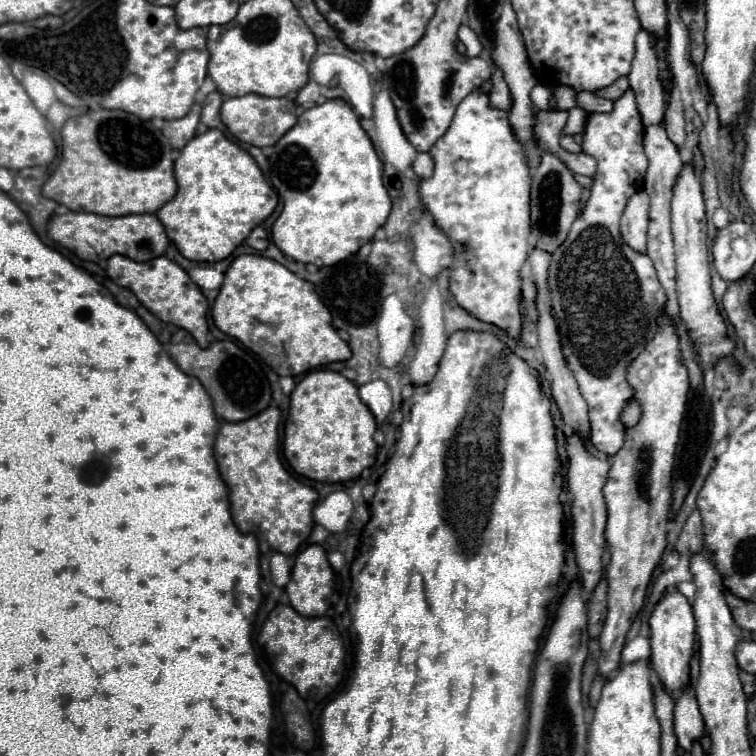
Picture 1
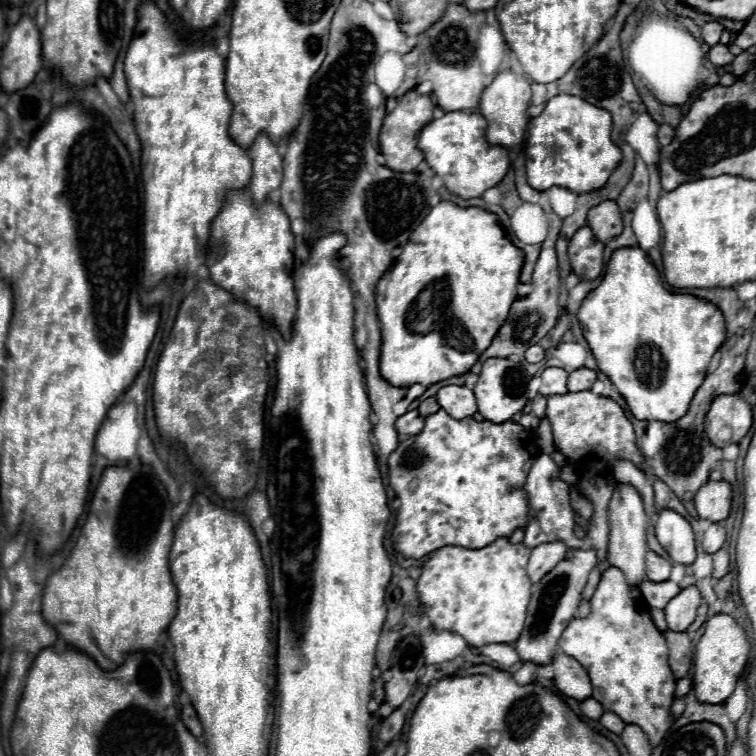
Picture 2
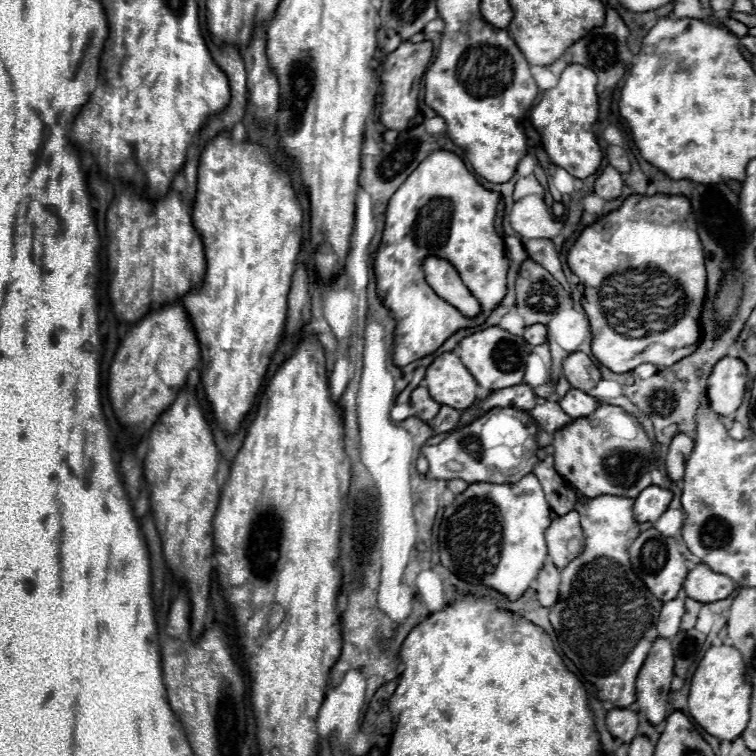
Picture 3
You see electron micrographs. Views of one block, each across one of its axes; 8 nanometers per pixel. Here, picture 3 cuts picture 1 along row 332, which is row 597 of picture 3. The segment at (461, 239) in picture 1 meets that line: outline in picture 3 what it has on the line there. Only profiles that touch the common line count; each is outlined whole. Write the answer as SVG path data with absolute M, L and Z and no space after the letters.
M528 474L516 484L474 482L462 494L458 494L456 500L444 510L444 520L440 524L440 534L438 534L440 560L460 580L470 584L492 586L510 600L518 600L530 588L530 582L538 576L540 568L548 558L544 532L552 522L552 510L544 498L540 484L534 484L530 480L538 480L538 478L534 474Z

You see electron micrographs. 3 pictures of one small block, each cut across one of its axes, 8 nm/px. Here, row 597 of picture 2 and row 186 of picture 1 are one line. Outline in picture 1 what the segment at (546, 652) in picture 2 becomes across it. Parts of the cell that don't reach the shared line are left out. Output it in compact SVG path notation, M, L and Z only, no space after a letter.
M542 152L542 162L532 176L532 236L530 246L542 248L546 252L554 252L568 236L572 222L578 216L582 186L576 182L574 174L568 166L550 152Z

